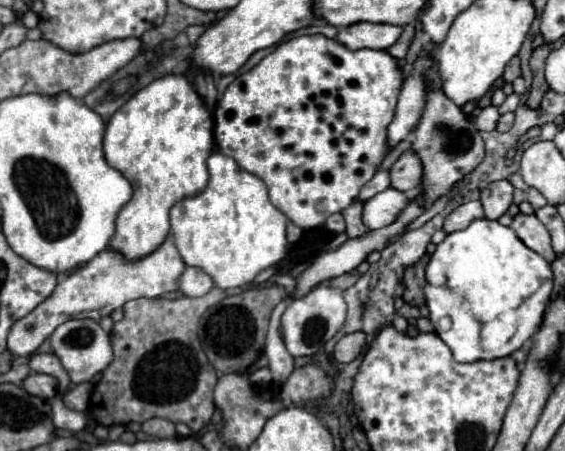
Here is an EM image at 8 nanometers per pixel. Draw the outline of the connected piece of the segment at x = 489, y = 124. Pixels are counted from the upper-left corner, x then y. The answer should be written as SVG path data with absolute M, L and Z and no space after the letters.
M488 106L484 108L478 118L476 118L476 128L478 130L496 130L496 124L498 124L498 118L500 118L500 112L496 106Z

